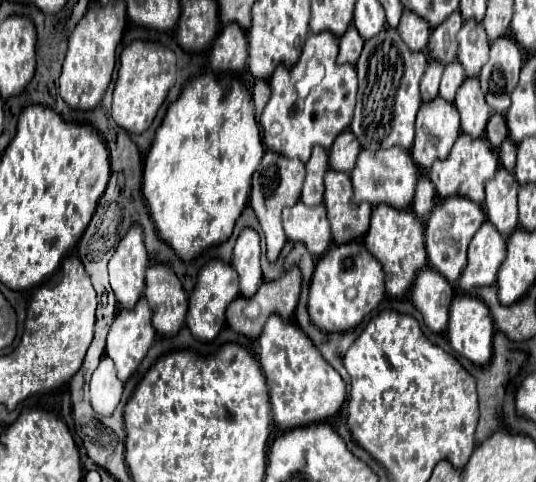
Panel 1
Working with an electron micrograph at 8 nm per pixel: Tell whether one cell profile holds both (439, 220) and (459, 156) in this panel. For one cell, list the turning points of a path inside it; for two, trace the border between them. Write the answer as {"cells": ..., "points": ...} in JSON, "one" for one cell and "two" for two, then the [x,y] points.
{"cells":"two","points":[[438,198],[446,198],[452,195],[459,195],[467,197],[468,199],[472,199],[474,203],[479,203],[481,206],[483,206]]}

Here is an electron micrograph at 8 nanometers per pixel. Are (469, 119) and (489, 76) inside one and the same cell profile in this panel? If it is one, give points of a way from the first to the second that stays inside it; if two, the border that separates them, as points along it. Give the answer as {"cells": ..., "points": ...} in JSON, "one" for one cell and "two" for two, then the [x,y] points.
{"cells":"two","points":[[477,77],[481,85],[481,90],[485,95],[486,103],[491,107],[491,110],[493,110],[494,113]]}

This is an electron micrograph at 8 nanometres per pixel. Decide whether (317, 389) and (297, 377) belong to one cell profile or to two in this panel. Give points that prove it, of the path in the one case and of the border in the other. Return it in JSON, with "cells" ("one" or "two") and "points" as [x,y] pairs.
{"cells":"one","points":[[308,382]]}

